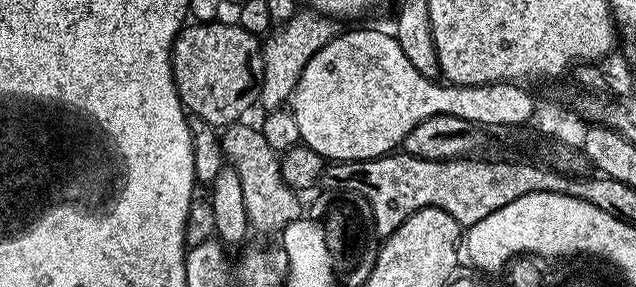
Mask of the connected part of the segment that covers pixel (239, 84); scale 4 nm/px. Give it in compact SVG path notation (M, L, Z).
M192 22L180 29L176 41L172 43L172 77L176 80L176 89L180 103L193 117L205 120L208 124L227 126L237 123L240 116L260 98L260 83L264 73L264 49L261 37L242 30L239 24L229 22Z

